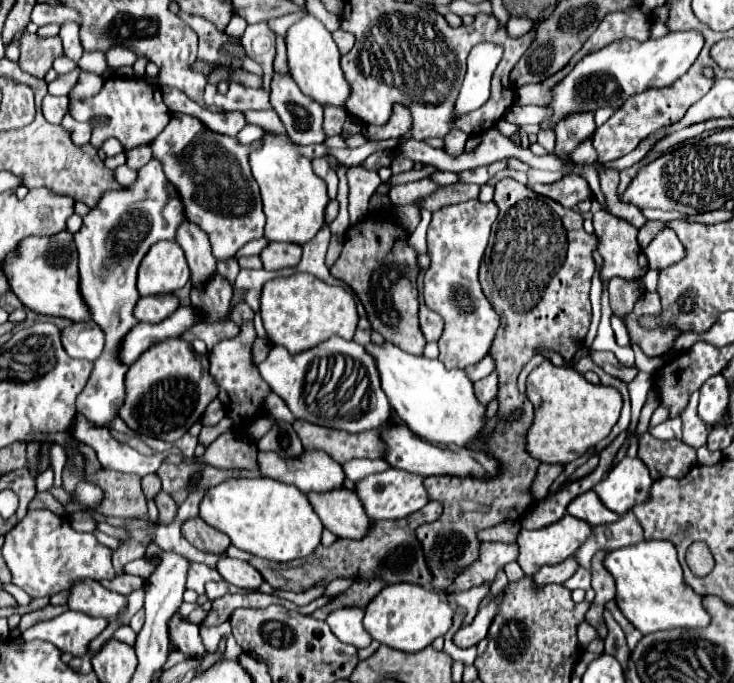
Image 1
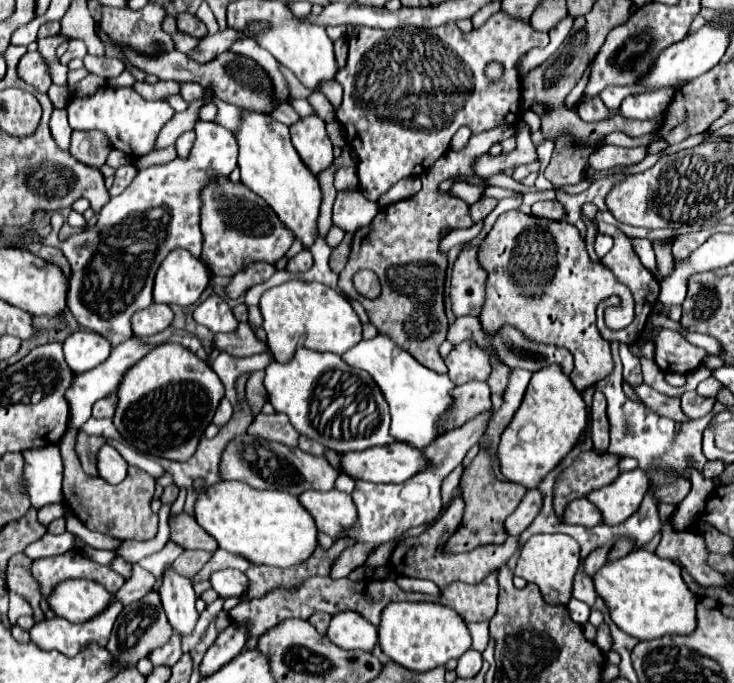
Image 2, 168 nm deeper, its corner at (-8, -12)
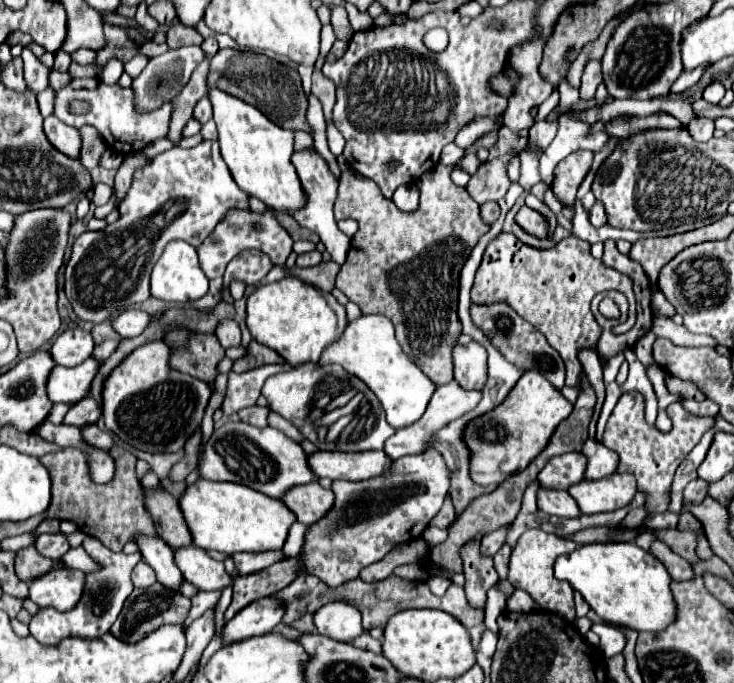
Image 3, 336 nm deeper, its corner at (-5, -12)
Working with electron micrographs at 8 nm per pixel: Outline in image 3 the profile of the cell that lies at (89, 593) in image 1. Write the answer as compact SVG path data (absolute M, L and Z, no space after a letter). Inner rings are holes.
M64 568L50 570L48 574L30 582L30 600L40 608L56 608L70 612L84 594L84 572Z

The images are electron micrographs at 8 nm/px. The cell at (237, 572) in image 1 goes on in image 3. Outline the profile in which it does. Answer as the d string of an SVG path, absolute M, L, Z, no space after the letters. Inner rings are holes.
M198 546L178 548L174 558L176 558L180 572L184 574L184 580L194 584L198 590L218 590L218 592L222 592L234 580L232 576L228 576L222 562L210 558Z

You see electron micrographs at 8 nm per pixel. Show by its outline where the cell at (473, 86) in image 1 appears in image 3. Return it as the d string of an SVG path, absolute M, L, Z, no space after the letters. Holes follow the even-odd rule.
M482 120L482 122L470 122L470 124L466 124L460 132L458 132L458 136L456 136L456 146L460 146L460 148L468 148L478 136L482 136L482 134L486 134L486 132L490 132L490 130L496 130L496 128L500 128L500 122L494 122L494 120Z

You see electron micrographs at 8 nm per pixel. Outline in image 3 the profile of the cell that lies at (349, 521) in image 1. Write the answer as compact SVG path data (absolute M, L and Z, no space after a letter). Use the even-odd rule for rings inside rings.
M312 482L312 484L290 488L282 500L296 514L298 522L310 526L332 510L334 492L322 488L318 482Z

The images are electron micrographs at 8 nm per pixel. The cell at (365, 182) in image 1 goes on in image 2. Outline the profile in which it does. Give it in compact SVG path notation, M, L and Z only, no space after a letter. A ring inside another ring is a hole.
M499 10L497 14L493 14L481 28L471 30L469 34L463 34L455 22L447 22L439 28L395 28L395 30L375 30L375 28L347 28L347 42L349 42L349 58L345 68L341 68L335 74L335 80L343 86L343 100L341 106L337 108L337 120L343 124L345 134L347 134L347 144L349 148L357 154L357 176L359 176L359 184L363 184L363 196L367 196L369 200L377 202L377 198L387 192L393 184L397 184L401 178L407 176L421 176L423 172L427 172L427 168L431 168L431 164L435 164L437 158L441 158L447 150L449 150L449 142L453 138L453 134L461 128L467 126L471 128L471 132L485 132L491 130L499 124L517 124L521 120L521 80L517 74L517 60L531 48L545 48L549 44L549 34L545 32L537 32L533 30L533 26L529 22L523 22L519 18L509 16L507 12ZM489 62L499 62L503 66L503 76L499 80L489 80L485 76L485 68Z

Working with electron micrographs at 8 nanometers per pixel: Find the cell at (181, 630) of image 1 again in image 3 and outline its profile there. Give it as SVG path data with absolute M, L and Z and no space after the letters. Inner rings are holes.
M136 536L136 542L140 546L140 554L144 556L146 564L150 564L158 576L158 582L164 584L164 588L172 588L172 592L180 592L180 586L184 582L184 576L180 568L176 568L174 552L172 548L158 536Z

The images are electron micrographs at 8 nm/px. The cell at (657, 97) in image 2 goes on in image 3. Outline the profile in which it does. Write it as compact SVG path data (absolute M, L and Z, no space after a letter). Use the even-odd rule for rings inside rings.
M700 66L700 68L692 70L692 72L682 72L682 74L680 74L680 78L674 82L672 92L674 92L674 94L678 94L678 92L684 92L686 88L694 86L694 84L700 80L700 76L702 76L702 70L704 70L704 68L706 68L706 66Z

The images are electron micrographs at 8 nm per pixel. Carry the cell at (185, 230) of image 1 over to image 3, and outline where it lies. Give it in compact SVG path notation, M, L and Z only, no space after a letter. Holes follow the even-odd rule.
M222 320L216 326L216 336L222 344L222 348L230 348L230 346L240 346L240 328L234 320Z

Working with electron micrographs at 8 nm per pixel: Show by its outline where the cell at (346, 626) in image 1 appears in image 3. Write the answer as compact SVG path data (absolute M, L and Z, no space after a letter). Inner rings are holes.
M334 602L322 606L314 614L316 630L324 636L330 636L340 642L352 642L362 634L370 634L372 638L382 638L382 628L370 628L364 630L362 616L358 608L352 608L352 604Z

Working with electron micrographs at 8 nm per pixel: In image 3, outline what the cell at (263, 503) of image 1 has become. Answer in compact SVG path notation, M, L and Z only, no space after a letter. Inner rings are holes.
M198 480L186 488L180 498L180 508L192 532L194 546L224 554L282 550L290 526L296 522L294 512L282 500L272 500L270 496L236 482Z

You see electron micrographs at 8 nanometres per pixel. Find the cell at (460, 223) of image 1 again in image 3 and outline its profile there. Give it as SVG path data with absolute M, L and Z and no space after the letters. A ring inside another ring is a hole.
M478 342L456 346L452 350L454 380L466 390L480 390L488 382L488 360L486 348Z

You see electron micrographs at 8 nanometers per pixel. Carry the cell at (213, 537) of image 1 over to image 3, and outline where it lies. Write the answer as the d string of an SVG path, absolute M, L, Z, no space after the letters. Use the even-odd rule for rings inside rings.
M158 488L156 492L144 492L146 506L154 518L158 528L158 536L172 548L188 548L192 546L192 534L188 532L188 524L184 514L180 512L178 500L172 498L166 490Z

